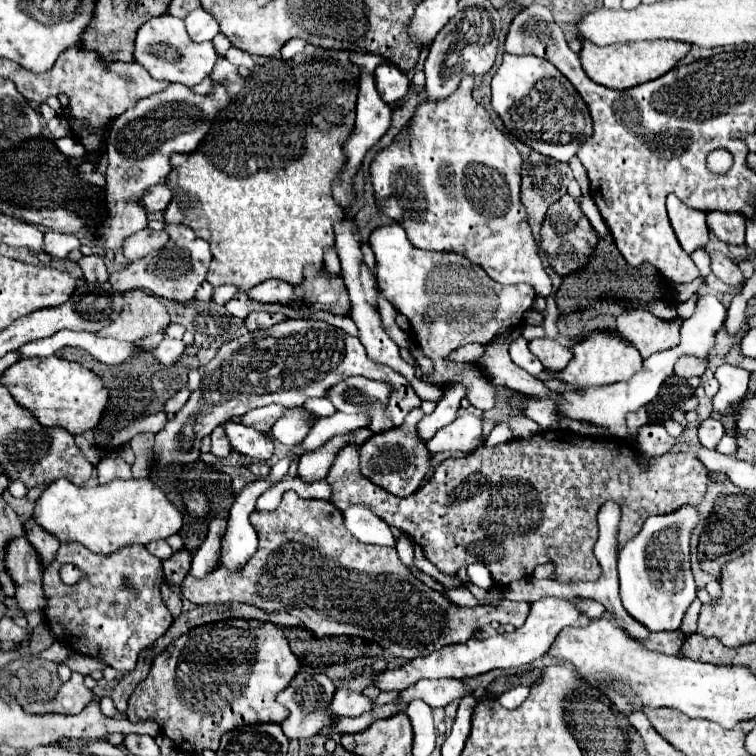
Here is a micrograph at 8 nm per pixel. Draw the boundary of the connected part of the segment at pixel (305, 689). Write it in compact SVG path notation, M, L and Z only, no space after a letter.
M302 670L292 680L292 684L284 692L280 692L280 696L278 696L278 702L290 710L290 716L280 724L284 734L288 738L300 740L300 738L312 738L312 736L320 734L322 728L332 726L334 718L332 718L332 712L330 712L330 702L332 702L334 692L336 692L336 688L334 688L334 684L328 676Z

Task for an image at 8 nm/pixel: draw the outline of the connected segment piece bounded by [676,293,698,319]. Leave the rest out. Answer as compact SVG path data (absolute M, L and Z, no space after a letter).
M698 294L691 296L686 302L677 305L676 310L679 317L682 319L689 318L694 314L696 309L696 300L698 299Z

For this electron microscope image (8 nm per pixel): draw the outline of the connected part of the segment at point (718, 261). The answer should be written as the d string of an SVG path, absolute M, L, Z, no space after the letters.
M710 250L708 254L710 254L710 262L712 262L710 268L722 282L726 282L726 284L740 284L740 282L744 282L744 276L742 276L740 268L726 254L722 254L718 250Z

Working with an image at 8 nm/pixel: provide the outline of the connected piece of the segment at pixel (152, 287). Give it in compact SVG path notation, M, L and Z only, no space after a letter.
M164 224L164 230L168 234L172 234L170 242L166 244L164 250L160 250L160 256L156 256L156 260L160 262L132 262L128 264L122 272L112 272L110 274L110 284L114 290L134 290L134 288L144 288L150 290L156 296L168 298L168 300L192 300L196 290L200 288L200 284L206 280L206 272L208 266L212 262L212 252L210 252L210 244L202 238L198 238L194 234L192 228L182 226L182 224Z

